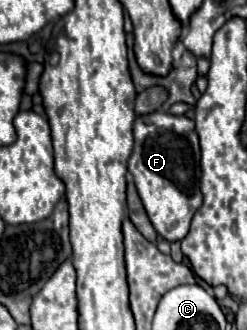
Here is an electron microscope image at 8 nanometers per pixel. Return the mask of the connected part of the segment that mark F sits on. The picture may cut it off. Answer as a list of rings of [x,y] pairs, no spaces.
[[[152,112],[146,118],[138,116],[134,122],[134,140],[128,170],[134,176],[148,218],[164,240],[180,242],[188,236],[192,216],[204,202],[200,190],[200,142],[194,120],[166,112]]]

